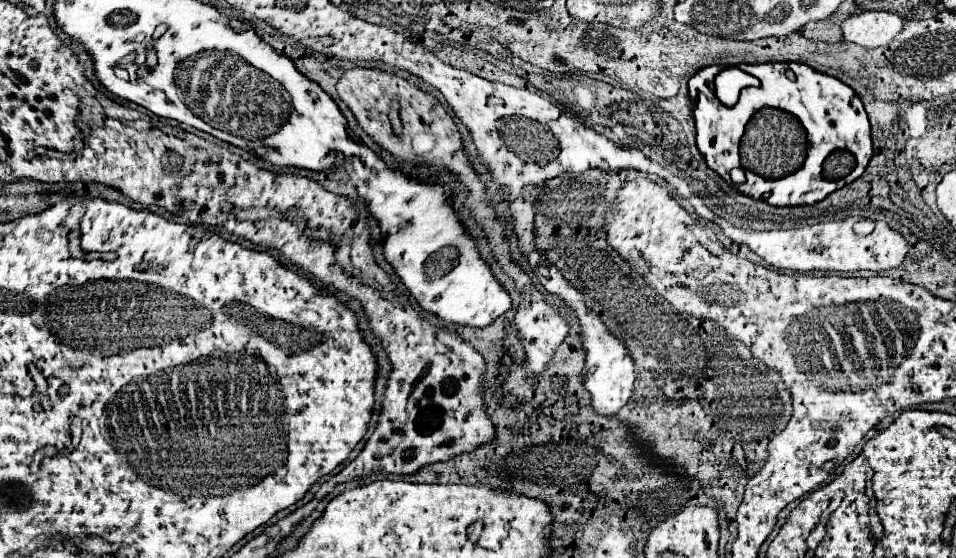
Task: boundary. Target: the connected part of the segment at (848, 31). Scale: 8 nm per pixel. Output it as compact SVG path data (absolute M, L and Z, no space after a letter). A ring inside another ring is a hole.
M858 12L842 22L846 42L864 48L880 48L890 44L904 28L904 20L892 12Z

